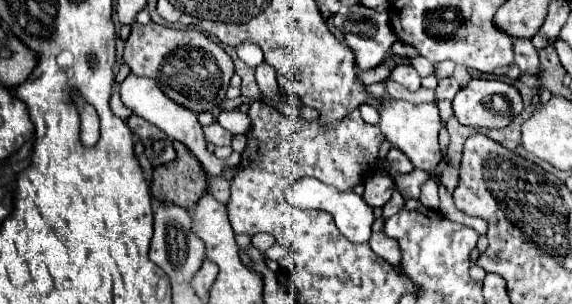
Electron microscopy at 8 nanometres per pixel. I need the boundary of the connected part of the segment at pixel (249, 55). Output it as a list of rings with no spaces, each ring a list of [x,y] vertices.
[[[250,41],[236,45],[236,51],[238,51],[238,57],[240,57],[246,65],[250,65],[250,67],[258,67],[258,65],[264,61],[262,51],[260,51],[254,43],[250,43]]]

